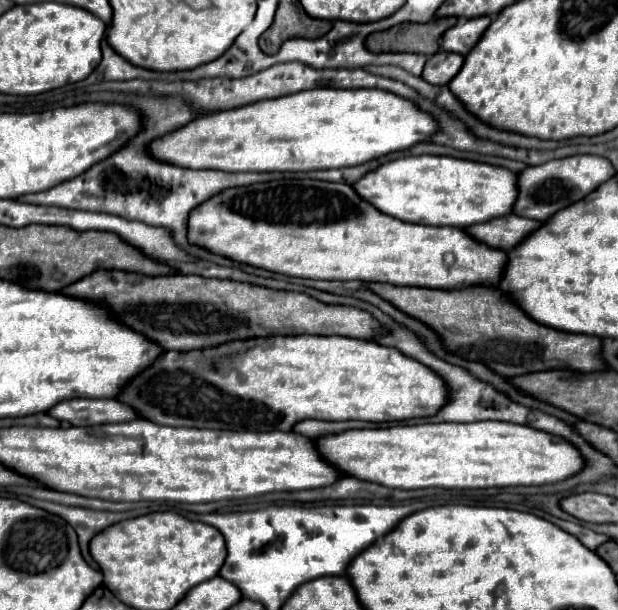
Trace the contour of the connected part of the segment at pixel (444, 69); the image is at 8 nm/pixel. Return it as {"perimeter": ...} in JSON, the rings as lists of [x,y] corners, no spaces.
{"perimeter":[[[435,52],[435,56],[431,56],[423,68],[423,78],[429,84],[449,84],[449,80],[455,78],[455,74],[461,70],[463,66],[463,56],[459,56],[457,52]]]}

